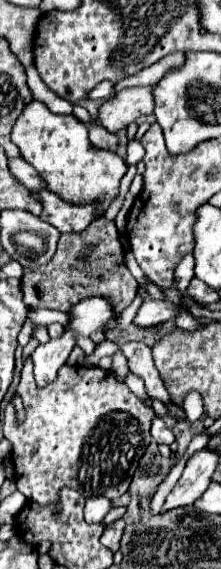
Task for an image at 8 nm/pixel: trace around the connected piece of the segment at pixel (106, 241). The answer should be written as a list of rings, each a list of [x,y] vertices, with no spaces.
[[[106,218],[94,220],[84,232],[62,234],[60,248],[56,250],[52,260],[34,270],[26,268],[20,280],[20,286],[24,294],[24,304],[32,310],[50,308],[50,310],[68,312],[74,304],[78,304],[84,298],[90,298],[90,296],[110,298],[114,304],[114,316],[108,322],[106,330],[114,328],[114,320],[134,300],[138,290],[136,278],[130,274],[130,270],[124,264],[124,254],[118,242],[116,224]]]

